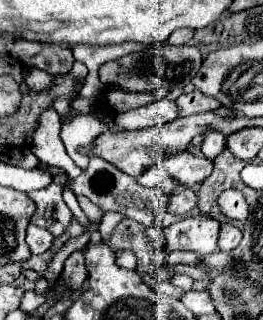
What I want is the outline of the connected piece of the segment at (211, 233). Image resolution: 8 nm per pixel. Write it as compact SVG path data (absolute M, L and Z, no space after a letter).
M206 215L180 219L164 231L166 249L172 251L176 249L174 243L182 243L182 249L196 251L200 255L210 255L216 251L218 231L220 231L220 221Z

